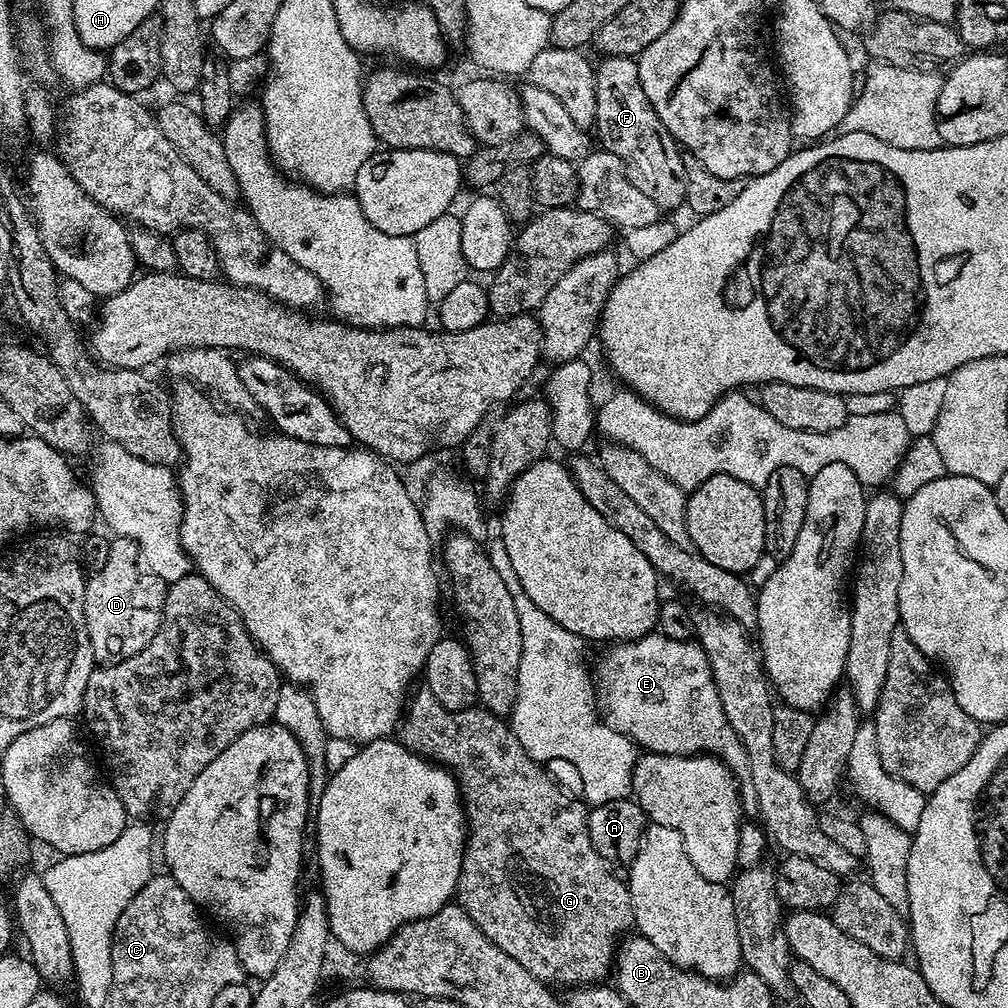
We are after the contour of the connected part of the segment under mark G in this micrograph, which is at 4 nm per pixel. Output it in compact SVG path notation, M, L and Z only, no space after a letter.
M426 690L415 696L416 693L407 701L398 739L425 760L448 769L460 788L460 802L464 805L464 857L455 903L466 910L478 930L498 950L526 966L534 978L553 985L565 984L568 990L599 985L603 981L600 979L613 971L618 941L629 931L628 927L633 927L634 921L627 883L612 873L615 871L594 850L594 842L590 842L589 809L585 801L571 800L548 777L544 769L547 767L522 750L518 738L501 717L479 706L446 710Z

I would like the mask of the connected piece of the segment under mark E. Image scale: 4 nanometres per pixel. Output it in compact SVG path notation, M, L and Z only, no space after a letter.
M653 630L647 636L639 636L637 640L625 640L616 642L611 645L612 648L600 661L596 664L596 672L594 668L594 691L596 694L596 702L599 711L602 713L602 719L605 724L609 724L614 730L618 730L618 734L626 734L636 745L638 745L645 753L661 752L663 756L699 756L707 754L721 760L733 776L739 781L740 803L745 813L755 813L756 795L754 794L754 786L752 785L750 770L748 769L748 759L746 758L746 750L742 746L742 742L738 738L738 734L734 734L734 730L730 726L730 722L726 718L726 714L722 708L722 698L718 698L718 686L712 677L710 670L710 662L708 656L704 652L703 646L699 642L692 640L671 640L669 636L665 636L659 630Z

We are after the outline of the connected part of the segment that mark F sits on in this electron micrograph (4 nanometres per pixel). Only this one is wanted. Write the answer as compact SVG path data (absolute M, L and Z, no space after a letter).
M604 56L601 59L601 64L598 63L594 68L594 94L596 95L596 123L594 125L594 132L597 132L600 135L600 140L602 143L603 151L609 152L610 154L618 154L618 158L622 158L622 162L624 163L624 169L626 170L626 178L630 178L630 182L634 182L634 186L638 186L638 190L642 190L642 194L646 194L646 198L650 198L650 202L654 202L657 206L660 207L661 210L668 210L668 208L676 208L681 207L684 204L684 195L686 194L686 170L684 169L684 156L682 155L681 149L678 147L676 139L668 133L666 130L666 126L662 126L662 122L658 118L658 114L654 114L654 106L650 106L650 102L646 98L646 90L642 90L642 82L638 78L638 66L636 65L636 60L631 56Z

